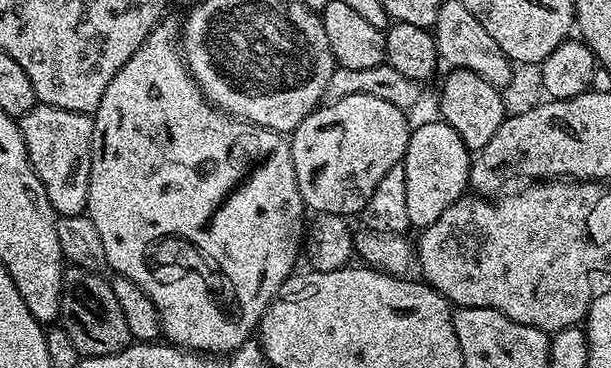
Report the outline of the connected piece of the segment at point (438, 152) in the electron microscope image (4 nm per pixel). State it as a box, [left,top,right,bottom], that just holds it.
[401,122,472,228]

